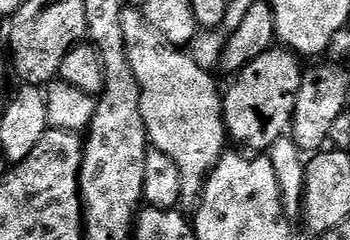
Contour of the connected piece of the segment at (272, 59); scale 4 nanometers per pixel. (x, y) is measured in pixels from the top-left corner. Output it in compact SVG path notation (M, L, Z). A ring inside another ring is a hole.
M273 48L235 75L233 82L236 83L223 95L227 137L231 141L233 138L240 145L237 147L245 151L268 152L277 140L289 133L301 73L302 62L297 55L287 48Z

